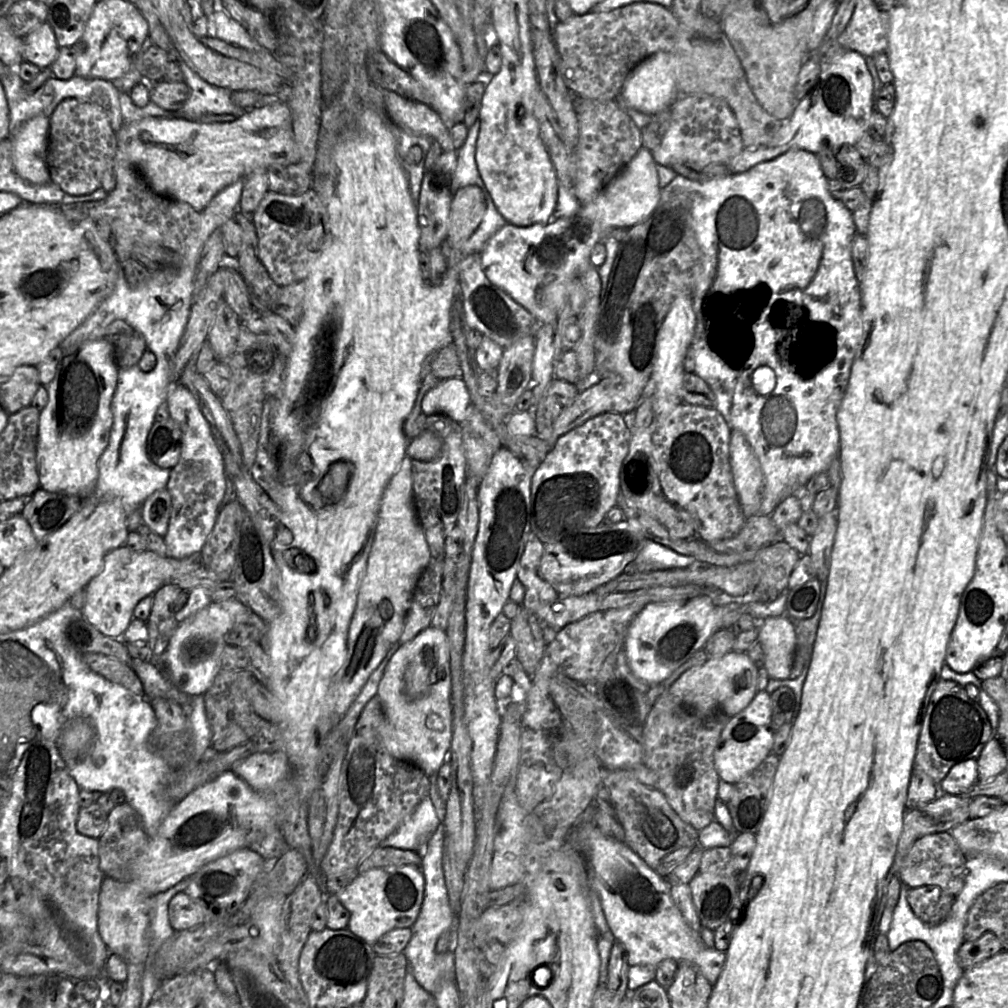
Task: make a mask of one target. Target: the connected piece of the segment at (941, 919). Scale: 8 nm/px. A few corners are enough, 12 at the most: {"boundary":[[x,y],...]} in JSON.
{"boundary":[[936,885],[910,888],[908,903],[931,928],[948,922],[956,896]]}

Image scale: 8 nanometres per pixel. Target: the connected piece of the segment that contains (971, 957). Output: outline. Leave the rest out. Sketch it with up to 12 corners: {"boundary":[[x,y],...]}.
{"boundary":[[987,932],[962,944],[958,963],[967,970],[1004,950]]}

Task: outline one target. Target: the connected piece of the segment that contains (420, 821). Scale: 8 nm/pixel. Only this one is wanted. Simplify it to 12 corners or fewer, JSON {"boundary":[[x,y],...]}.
{"boundary":[[427,795],[379,845],[423,849],[440,824]]}

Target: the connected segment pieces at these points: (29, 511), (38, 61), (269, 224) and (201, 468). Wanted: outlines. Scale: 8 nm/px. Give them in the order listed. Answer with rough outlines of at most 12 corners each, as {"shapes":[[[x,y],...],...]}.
{"shapes":[[[38,489],[21,511],[37,541],[58,530],[83,497]],[[46,21],[24,38],[24,60],[49,68],[59,52]],[[310,189],[268,190],[252,214],[279,286],[305,280],[326,239]],[[174,384],[181,428],[166,485],[169,557],[200,554],[226,492],[224,458],[198,400]]]}

